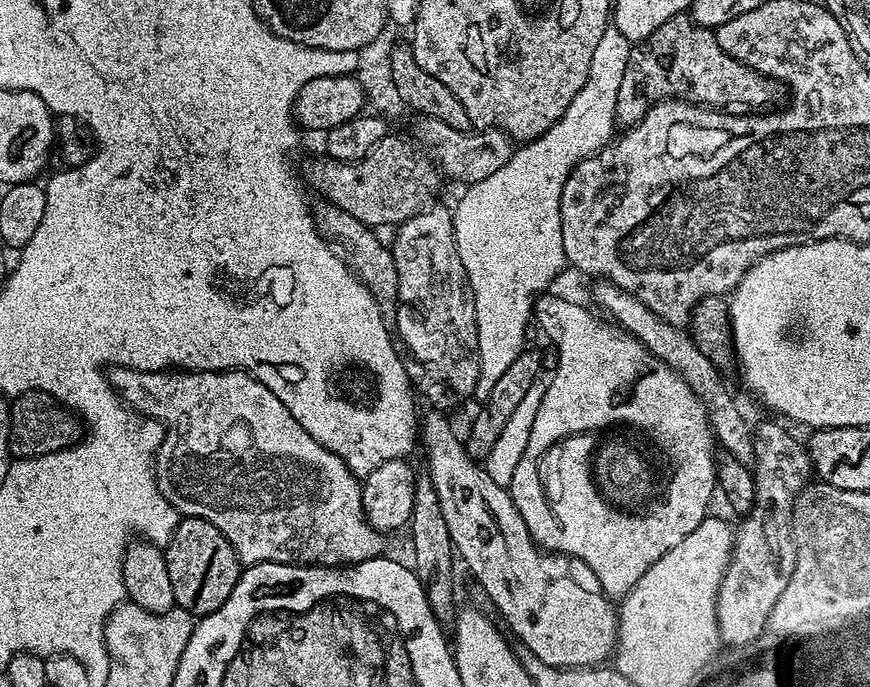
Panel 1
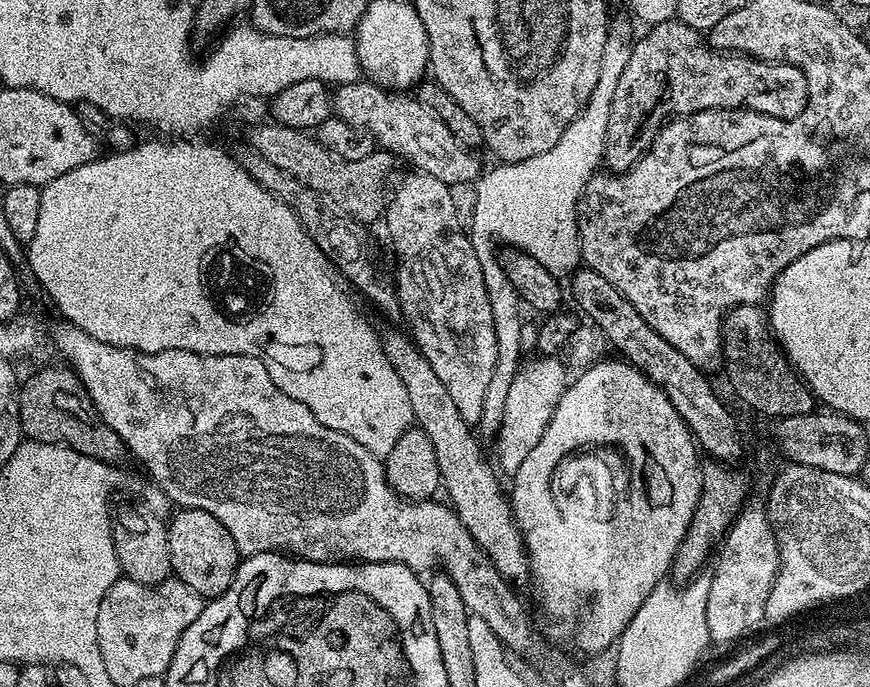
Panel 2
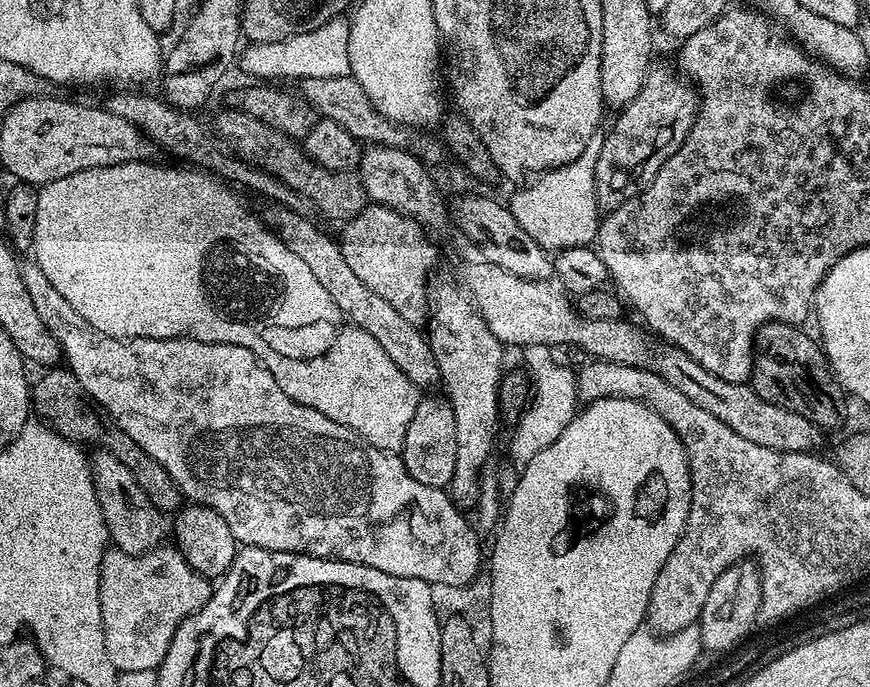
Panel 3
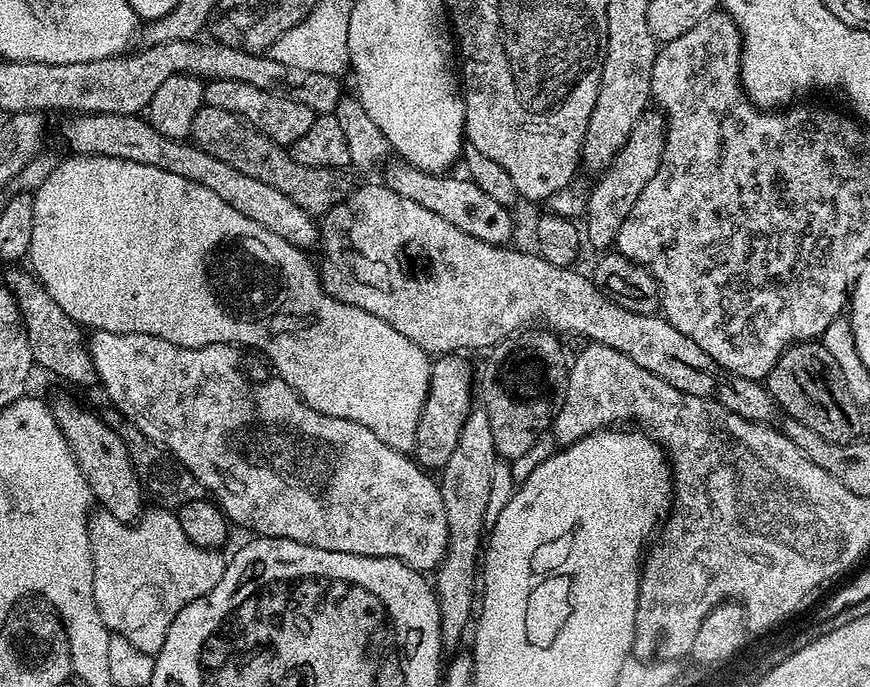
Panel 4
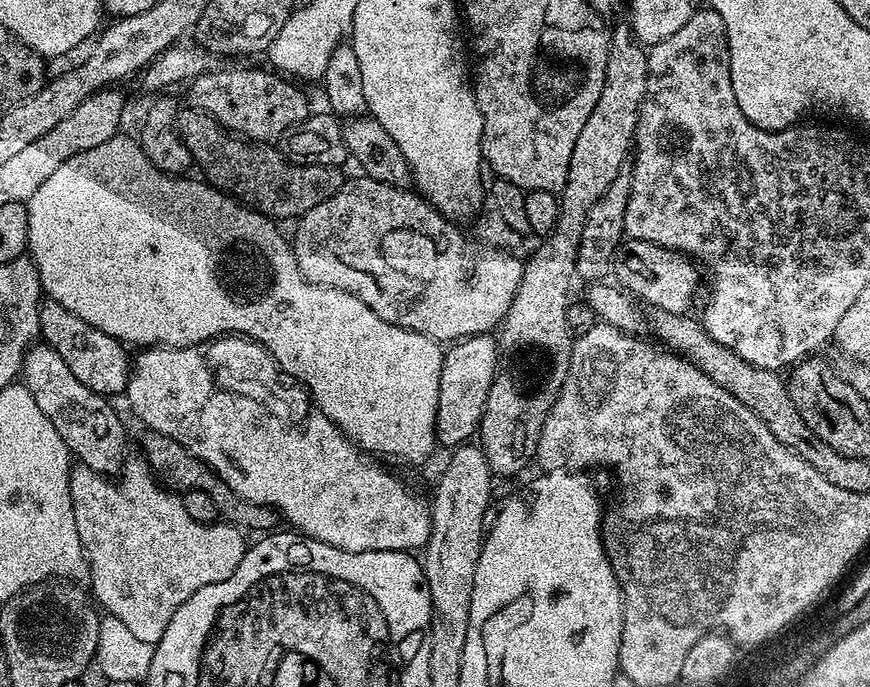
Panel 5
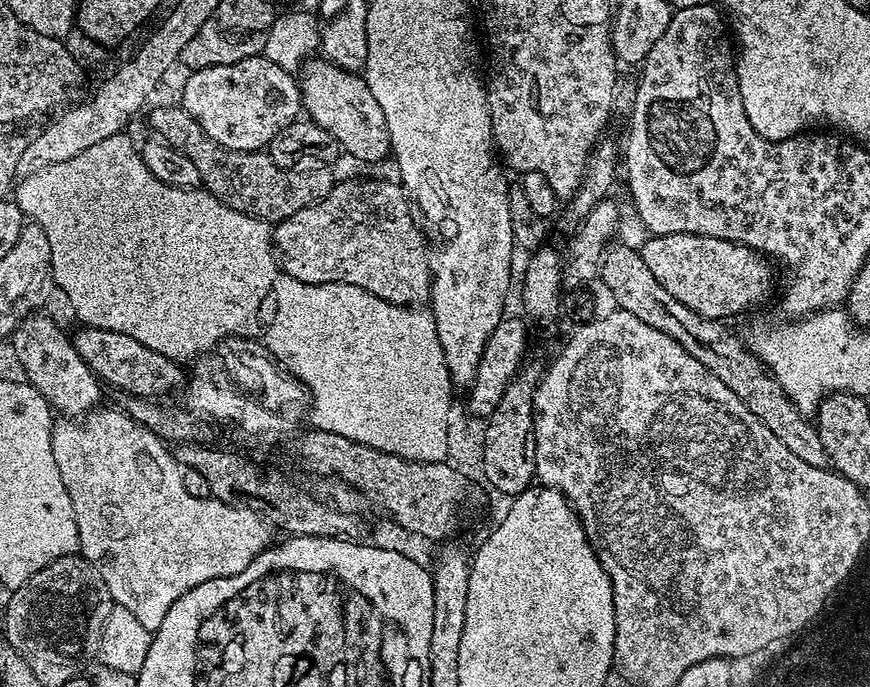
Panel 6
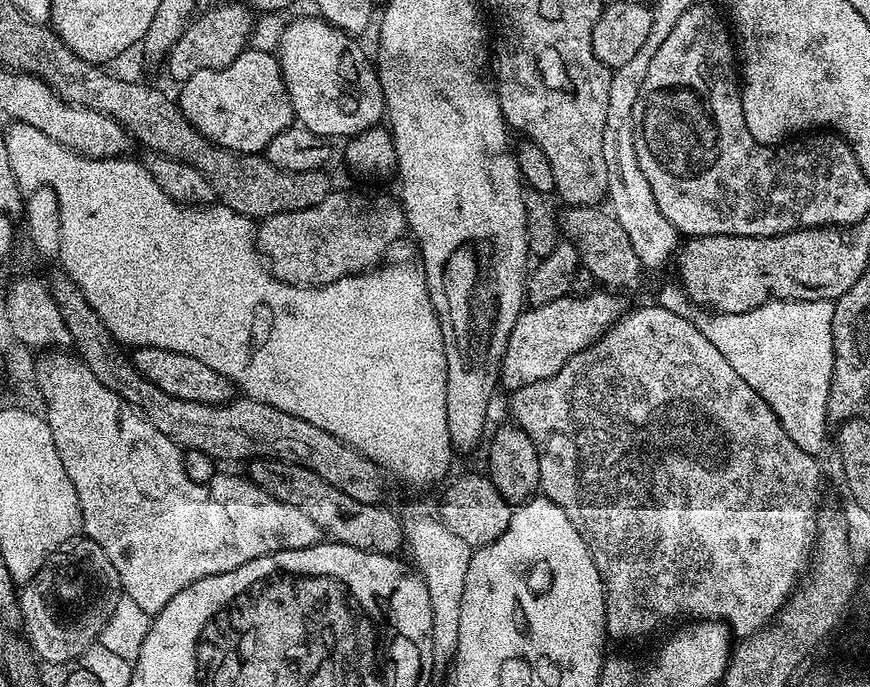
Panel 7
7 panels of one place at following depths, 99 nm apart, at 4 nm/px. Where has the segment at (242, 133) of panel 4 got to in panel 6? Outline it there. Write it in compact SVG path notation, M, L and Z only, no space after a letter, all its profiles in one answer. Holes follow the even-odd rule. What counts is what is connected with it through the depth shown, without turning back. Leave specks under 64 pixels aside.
M183 107L156 108L152 112L152 128L159 139L174 146L190 162L194 162L194 170L198 170L203 191L209 192L226 206L238 210L242 214L250 214L259 220L279 222L290 218L290 214L298 214L298 210L317 204L326 194L330 194L334 177L327 172L327 167L316 166L311 170L300 168L279 168L268 156L267 151L231 152L229 148L218 146L190 118Z

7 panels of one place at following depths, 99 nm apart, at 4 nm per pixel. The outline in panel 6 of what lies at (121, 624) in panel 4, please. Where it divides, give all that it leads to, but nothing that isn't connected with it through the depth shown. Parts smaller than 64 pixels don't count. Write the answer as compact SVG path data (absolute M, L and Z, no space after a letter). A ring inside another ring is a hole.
M97 407L79 418L60 418L53 423L54 463L58 465L58 474L62 474L62 486L66 486L66 494L70 494L70 506L74 506L74 522L80 539L79 555L90 561L94 570L98 570L102 582L106 582L106 590L110 590L113 605L130 610L130 614L134 614L134 618L138 618L138 622L142 622L142 626L154 630L158 626L162 626L162 618L166 618L170 606L174 606L174 602L178 602L178 598L182 598L182 594L194 590L194 586L202 586L202 582L210 582L214 578L226 578L246 570L246 566L250 566L250 562L254 562L263 554L264 549L273 543L274 532L268 521L259 512L247 506L224 504L215 498L211 500L190 498L190 494L186 494L184 485L185 469L176 461L169 445L160 437L155 436L146 426L142 426L136 420L131 420L128 413L119 407L104 407Z

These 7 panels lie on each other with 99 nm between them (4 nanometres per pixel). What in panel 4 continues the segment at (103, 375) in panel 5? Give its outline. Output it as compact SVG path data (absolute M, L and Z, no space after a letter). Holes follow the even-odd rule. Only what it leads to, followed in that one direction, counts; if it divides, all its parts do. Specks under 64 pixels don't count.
M12 266L5 274L3 283L6 285L12 297L16 299L16 305L20 315L24 318L24 329L26 338L30 342L32 359L37 365L40 364L48 372L53 372L60 380L69 380L72 384L93 384L97 383L94 362L88 353L88 345L82 333L81 325L50 298L50 294L40 283L39 279L31 271L23 272L20 266Z

